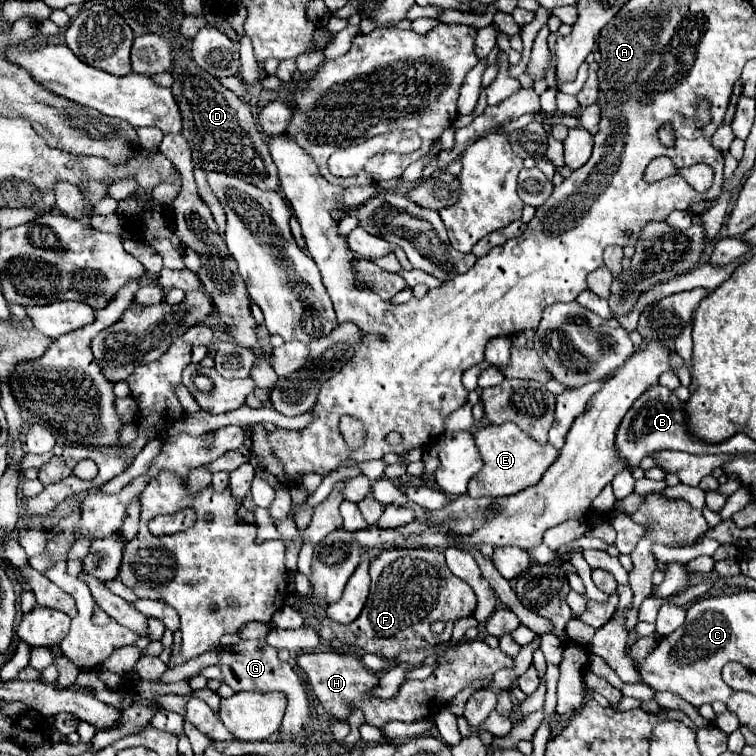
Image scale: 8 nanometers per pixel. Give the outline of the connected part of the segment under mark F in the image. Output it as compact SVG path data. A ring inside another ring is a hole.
M394 549L378 555L370 565L370 597L356 621L350 625L338 625L324 619L318 635L326 641L340 639L356 645L366 653L382 653L386 659L394 659L404 649L424 649L438 645L452 637L454 623L470 617L476 609L476 595L468 583L450 573L444 555L436 549ZM442 621L446 625L442 635L434 635L430 625Z

